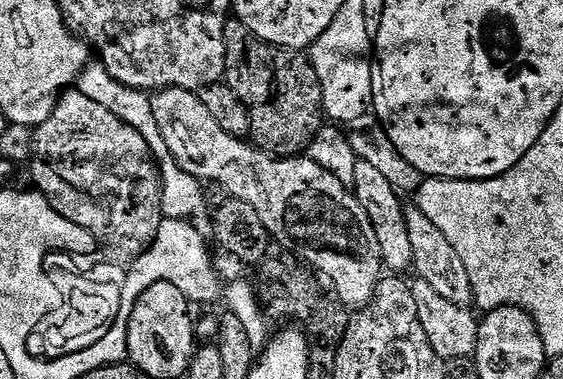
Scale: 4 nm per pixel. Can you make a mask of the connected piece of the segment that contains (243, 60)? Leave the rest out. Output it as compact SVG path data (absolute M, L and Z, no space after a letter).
M237 19L225 23L225 43L225 84L249 111L250 140L255 148L273 157L306 154L319 129L325 125L321 79L317 79L310 56L298 49L265 43Z

